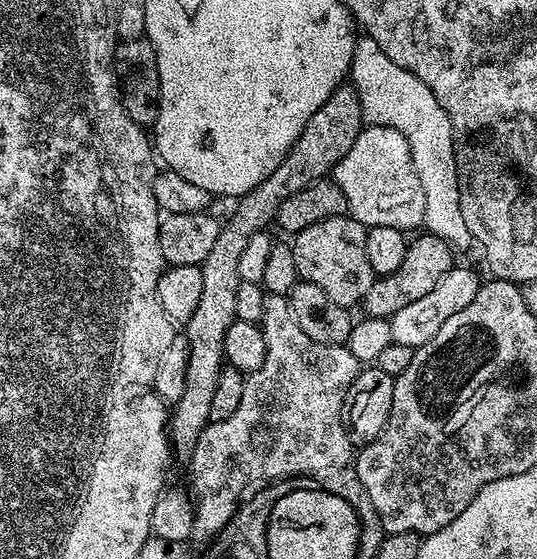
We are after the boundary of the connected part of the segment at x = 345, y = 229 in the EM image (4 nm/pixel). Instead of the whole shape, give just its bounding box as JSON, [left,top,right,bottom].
[290,214,377,309]

